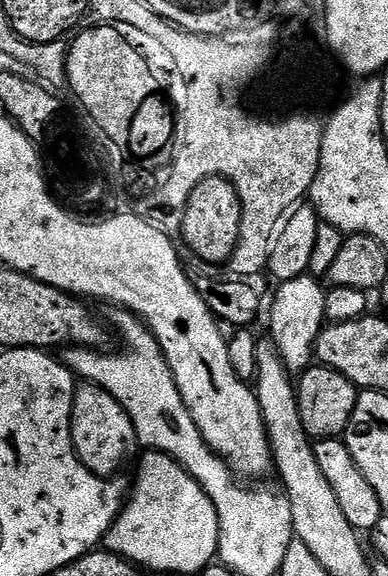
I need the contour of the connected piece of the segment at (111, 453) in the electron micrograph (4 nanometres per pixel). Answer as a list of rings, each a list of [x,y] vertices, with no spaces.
[[[92,383],[80,384],[74,390],[72,411],[72,445],[76,457],[96,477],[106,479],[116,476],[116,473],[128,451],[134,444],[136,433],[130,416],[123,407],[105,389]]]

